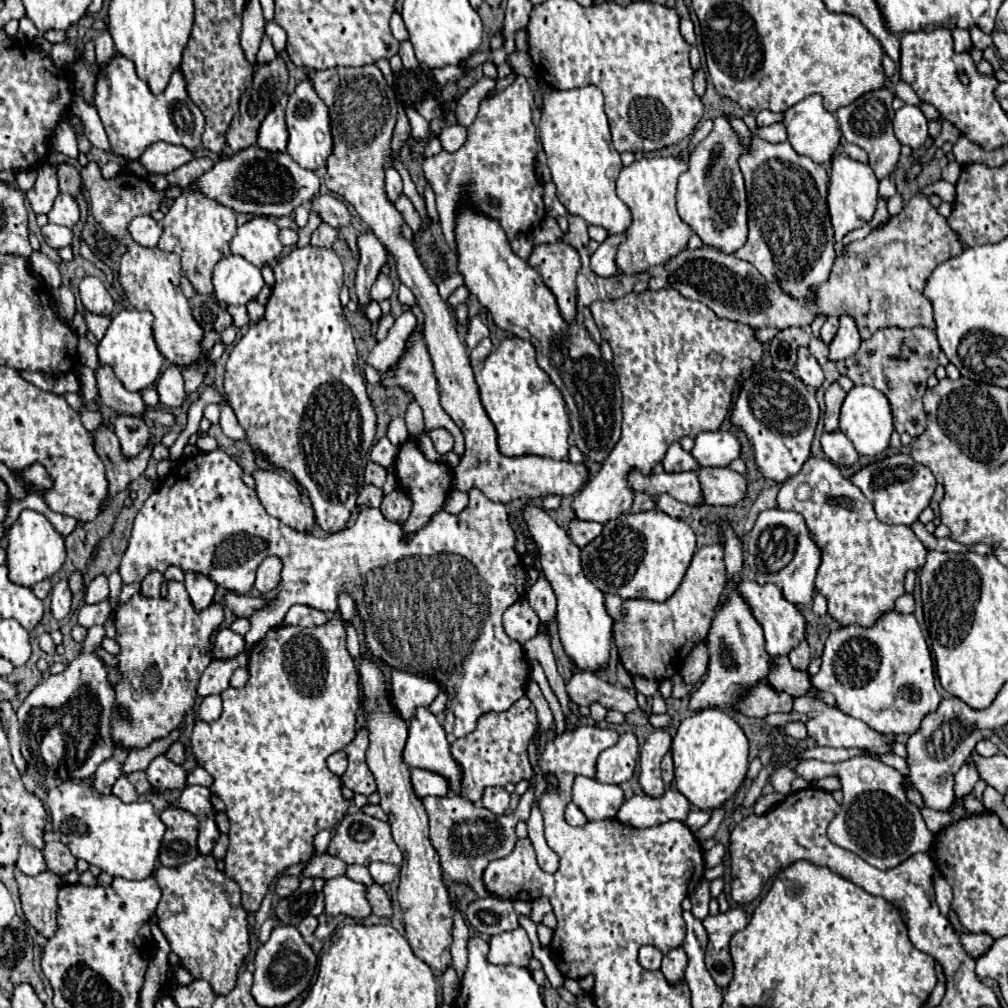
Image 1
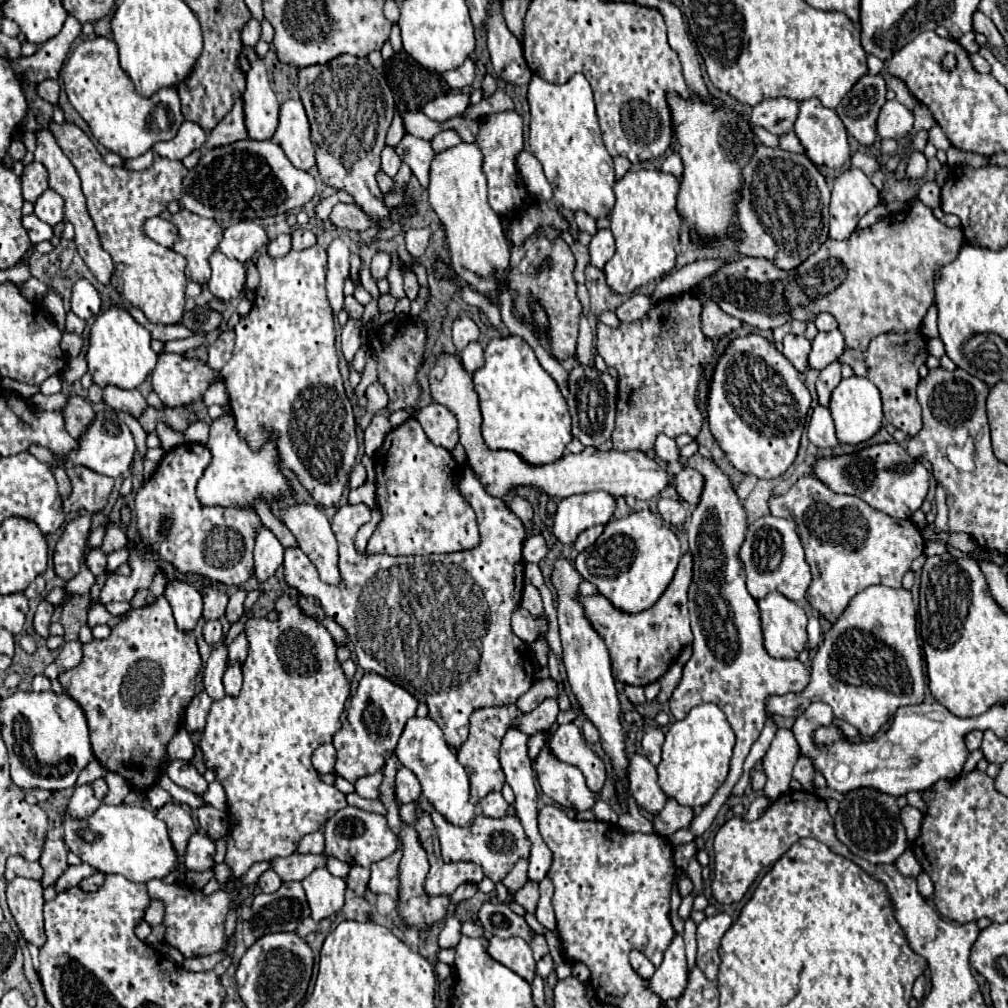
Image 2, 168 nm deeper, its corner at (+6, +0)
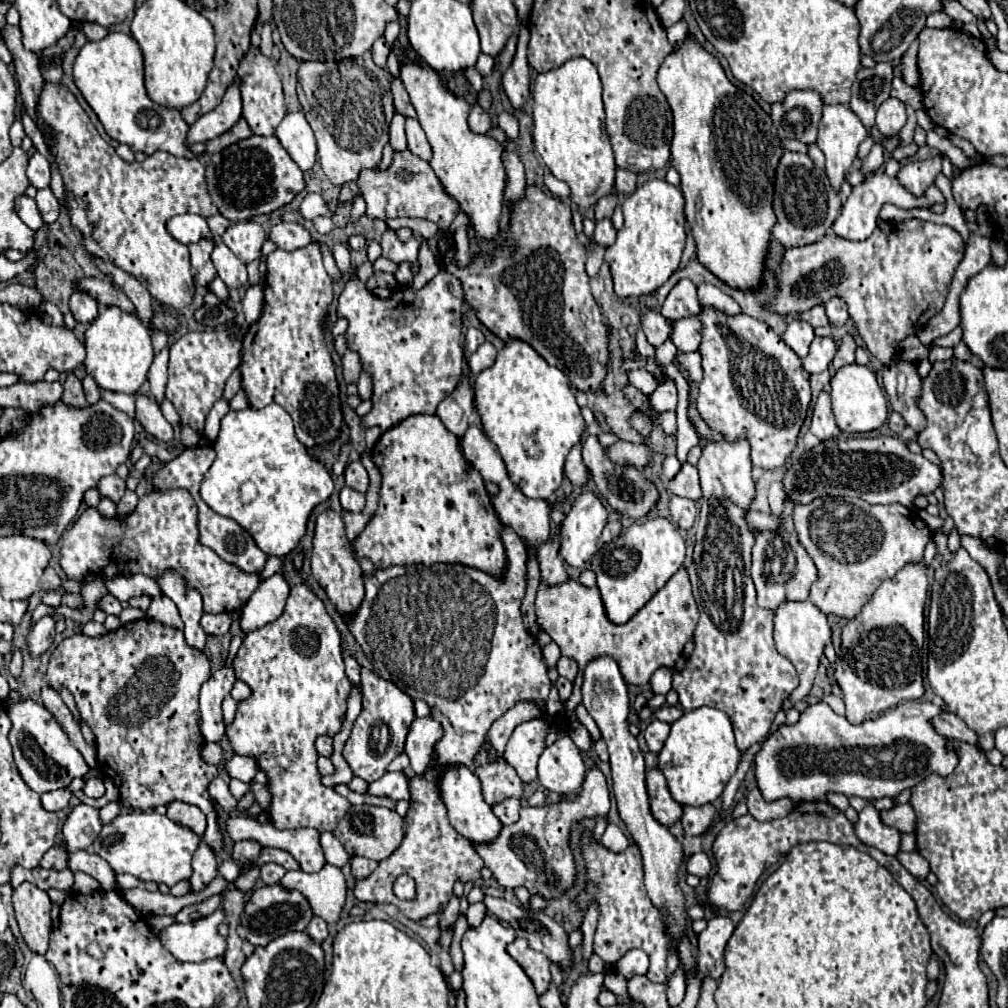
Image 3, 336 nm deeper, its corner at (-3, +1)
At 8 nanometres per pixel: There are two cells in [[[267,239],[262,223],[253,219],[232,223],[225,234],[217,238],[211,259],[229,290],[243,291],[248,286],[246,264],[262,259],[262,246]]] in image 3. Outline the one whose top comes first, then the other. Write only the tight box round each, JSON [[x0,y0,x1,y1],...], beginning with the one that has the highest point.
[[220,219,267,264],[211,238,248,291]]

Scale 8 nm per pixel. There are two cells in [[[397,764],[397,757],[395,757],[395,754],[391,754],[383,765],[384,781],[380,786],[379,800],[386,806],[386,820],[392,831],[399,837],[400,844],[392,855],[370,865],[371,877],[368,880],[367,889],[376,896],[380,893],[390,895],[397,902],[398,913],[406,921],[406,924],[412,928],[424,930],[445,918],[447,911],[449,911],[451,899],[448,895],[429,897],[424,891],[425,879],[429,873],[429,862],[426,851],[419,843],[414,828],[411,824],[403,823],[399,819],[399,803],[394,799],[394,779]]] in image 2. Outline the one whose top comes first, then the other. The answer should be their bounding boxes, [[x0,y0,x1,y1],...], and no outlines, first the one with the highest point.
[[379,754,451,930],[367,844,403,902]]

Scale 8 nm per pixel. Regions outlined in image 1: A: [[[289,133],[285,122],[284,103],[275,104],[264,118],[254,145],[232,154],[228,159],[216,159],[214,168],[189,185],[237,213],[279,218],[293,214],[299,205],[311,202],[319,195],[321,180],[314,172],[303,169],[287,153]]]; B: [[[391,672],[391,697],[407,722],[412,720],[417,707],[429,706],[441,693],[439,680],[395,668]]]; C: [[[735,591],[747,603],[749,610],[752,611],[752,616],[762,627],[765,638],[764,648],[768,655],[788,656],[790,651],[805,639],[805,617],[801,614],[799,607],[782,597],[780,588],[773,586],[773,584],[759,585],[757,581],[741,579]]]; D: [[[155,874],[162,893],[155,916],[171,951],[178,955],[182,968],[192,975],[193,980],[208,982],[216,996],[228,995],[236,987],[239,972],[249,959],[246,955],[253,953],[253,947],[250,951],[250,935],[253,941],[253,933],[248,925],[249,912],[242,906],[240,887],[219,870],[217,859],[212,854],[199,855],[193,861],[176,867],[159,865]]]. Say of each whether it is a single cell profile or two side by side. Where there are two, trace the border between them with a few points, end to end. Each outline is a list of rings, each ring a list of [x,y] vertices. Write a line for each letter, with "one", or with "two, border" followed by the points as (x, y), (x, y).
A: two, border (254, 144), (271, 152), (286, 152)
B: one
C: one
D: one

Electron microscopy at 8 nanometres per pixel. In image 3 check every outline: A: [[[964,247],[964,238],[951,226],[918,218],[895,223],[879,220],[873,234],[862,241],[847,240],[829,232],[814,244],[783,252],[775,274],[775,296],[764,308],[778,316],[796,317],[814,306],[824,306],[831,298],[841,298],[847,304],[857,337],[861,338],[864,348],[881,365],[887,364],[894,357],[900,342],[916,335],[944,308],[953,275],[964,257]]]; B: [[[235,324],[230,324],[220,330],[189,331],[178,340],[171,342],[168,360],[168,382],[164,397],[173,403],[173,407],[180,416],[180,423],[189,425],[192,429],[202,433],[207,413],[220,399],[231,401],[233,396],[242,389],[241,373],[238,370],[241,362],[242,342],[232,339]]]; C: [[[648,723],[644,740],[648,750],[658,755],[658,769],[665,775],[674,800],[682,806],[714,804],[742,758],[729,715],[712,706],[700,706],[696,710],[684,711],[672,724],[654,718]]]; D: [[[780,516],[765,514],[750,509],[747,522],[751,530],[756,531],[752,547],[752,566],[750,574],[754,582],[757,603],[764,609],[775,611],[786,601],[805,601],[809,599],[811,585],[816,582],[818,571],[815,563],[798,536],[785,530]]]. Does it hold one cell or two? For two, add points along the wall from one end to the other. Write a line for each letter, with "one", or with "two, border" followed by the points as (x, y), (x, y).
A: one
B: two, border (237, 369), (227, 378), (222, 389), (222, 398)
C: two, border (670, 724), (669, 732), (658, 754)
D: two, border (782, 525), (775, 529), (763, 529), (756, 532)

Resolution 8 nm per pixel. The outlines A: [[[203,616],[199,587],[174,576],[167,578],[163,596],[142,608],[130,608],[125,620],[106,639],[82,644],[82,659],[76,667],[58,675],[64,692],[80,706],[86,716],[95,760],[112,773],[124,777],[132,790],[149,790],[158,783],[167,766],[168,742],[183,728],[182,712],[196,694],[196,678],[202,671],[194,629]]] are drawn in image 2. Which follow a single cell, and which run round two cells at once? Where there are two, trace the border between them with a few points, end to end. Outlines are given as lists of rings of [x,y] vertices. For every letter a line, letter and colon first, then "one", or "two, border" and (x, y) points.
A: two, border (162, 597), (170, 607), (174, 624), (180, 630), (193, 632)

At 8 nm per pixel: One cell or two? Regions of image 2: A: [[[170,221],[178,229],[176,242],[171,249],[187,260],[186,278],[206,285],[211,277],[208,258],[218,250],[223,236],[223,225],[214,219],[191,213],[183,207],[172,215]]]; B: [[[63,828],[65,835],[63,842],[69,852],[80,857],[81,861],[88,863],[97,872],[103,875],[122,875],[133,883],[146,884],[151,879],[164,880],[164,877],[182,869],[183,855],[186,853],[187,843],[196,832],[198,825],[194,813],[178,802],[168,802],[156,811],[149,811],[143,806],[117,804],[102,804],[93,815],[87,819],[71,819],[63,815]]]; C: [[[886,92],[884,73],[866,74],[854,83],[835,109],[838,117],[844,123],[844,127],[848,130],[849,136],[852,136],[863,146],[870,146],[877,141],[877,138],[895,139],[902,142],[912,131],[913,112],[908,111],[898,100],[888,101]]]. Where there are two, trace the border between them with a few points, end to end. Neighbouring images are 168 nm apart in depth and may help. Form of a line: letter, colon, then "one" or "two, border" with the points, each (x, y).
A: one
B: two, border (155, 811), (154, 813), (165, 824), (167, 835), (181, 860)
C: two, border (887, 100), (879, 109), (875, 120), (877, 137)

